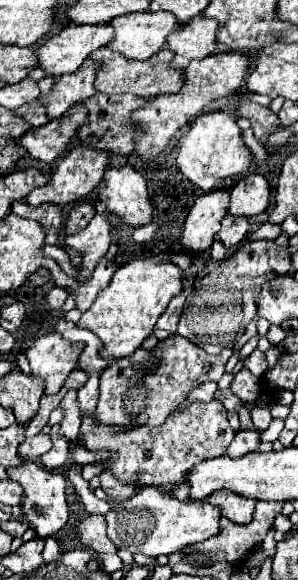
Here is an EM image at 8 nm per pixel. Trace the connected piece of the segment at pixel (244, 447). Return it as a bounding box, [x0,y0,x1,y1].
[226,431,260,457]

